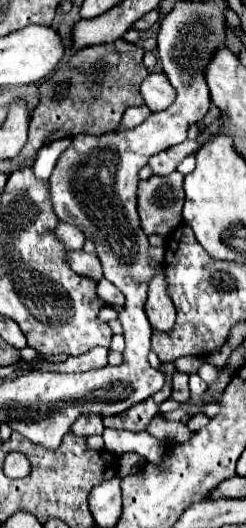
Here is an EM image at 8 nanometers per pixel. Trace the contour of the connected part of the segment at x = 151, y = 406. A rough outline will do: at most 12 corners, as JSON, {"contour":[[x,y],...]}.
{"contour":[[173,363],[159,369],[167,373],[165,389],[125,413],[103,417],[105,427],[145,431],[171,395]]}

